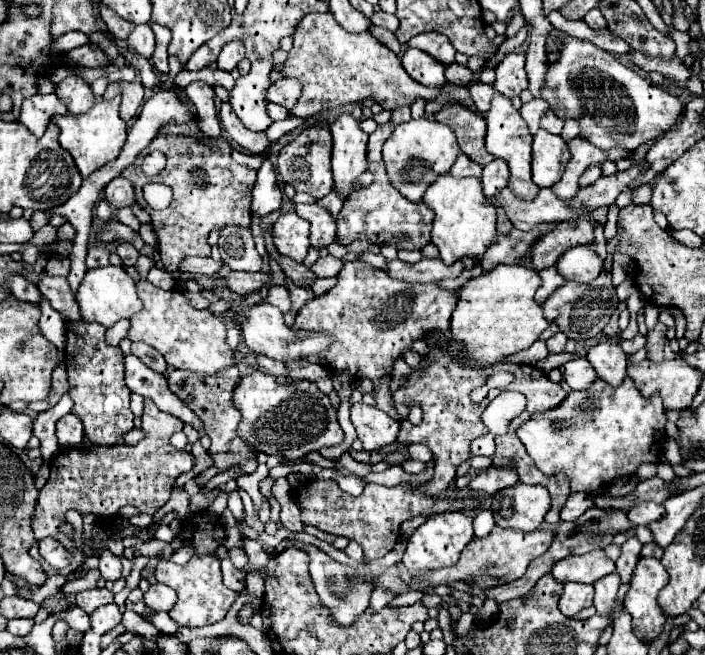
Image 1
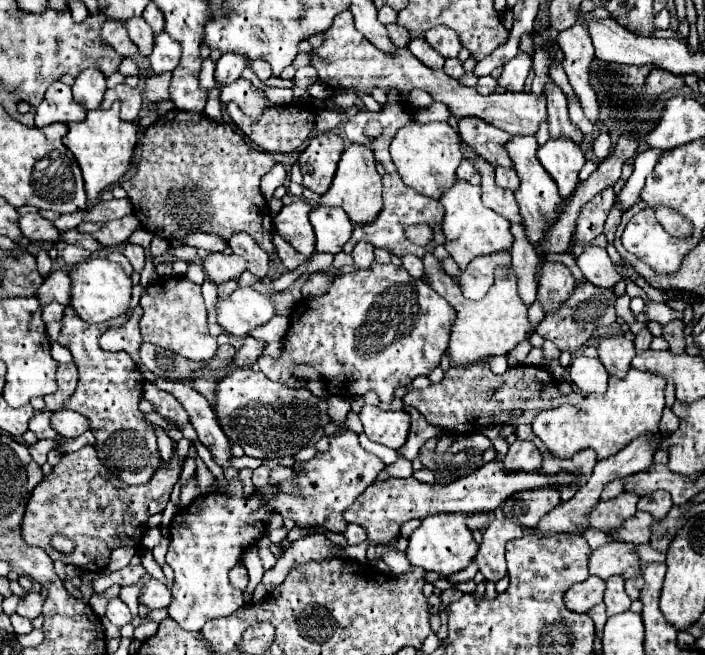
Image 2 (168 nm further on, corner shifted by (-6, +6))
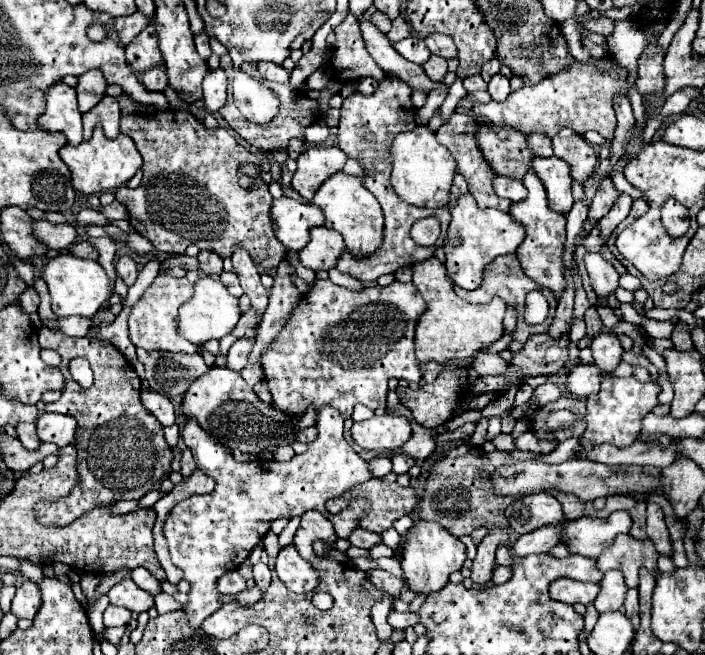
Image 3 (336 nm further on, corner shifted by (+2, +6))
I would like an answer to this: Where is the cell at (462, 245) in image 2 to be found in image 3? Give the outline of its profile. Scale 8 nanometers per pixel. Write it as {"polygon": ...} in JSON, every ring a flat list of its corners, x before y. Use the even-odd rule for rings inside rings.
{"polygon":[[470,194,458,198,456,206,450,206,452,222,448,226,448,234,444,240,446,268,452,282,464,290,476,290,482,284,484,268,496,258,504,254,514,254,516,248,524,240,524,228,512,220,508,212,500,210,480,210]]}

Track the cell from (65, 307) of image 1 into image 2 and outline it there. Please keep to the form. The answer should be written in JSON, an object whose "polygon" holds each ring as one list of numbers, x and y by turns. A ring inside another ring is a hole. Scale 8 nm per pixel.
{"polygon":[[54,270,40,286,38,300,40,300,40,304,48,304,48,302,56,300,56,302,68,306,70,304,70,290,72,290,72,286,70,286,68,272]]}

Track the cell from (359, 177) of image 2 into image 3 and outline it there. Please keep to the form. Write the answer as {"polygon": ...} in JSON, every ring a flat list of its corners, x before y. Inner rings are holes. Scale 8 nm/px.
{"polygon":[[342,172,330,176,316,192,312,204,322,208,326,216,326,228,332,228,342,234,346,242,346,250,352,252,352,256,370,256,382,244,382,236,384,236,382,208,378,200,362,186,360,178,346,176]]}

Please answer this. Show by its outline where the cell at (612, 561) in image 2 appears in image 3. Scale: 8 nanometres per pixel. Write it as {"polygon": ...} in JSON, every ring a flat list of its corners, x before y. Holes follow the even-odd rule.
{"polygon":[[620,534,612,542,612,548,606,548,598,558,598,568,602,572,622,570,626,584,632,588,638,582,640,568,646,568,658,574,659,554,652,540,636,540,630,534]]}

